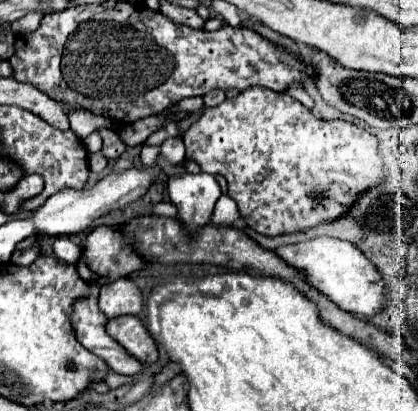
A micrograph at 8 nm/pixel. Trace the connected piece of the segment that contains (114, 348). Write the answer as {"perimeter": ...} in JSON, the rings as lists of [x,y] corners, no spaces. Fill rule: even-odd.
{"perimeter":[[[91,287],[91,297],[77,301],[73,309],[71,321],[77,339],[83,343],[85,349],[99,355],[109,365],[111,371],[121,375],[131,375],[131,377],[139,375],[143,371],[143,363],[139,363],[133,355],[125,353],[125,349],[121,349],[121,345],[107,335],[105,331],[107,317],[97,307],[97,295],[99,289]]]}

